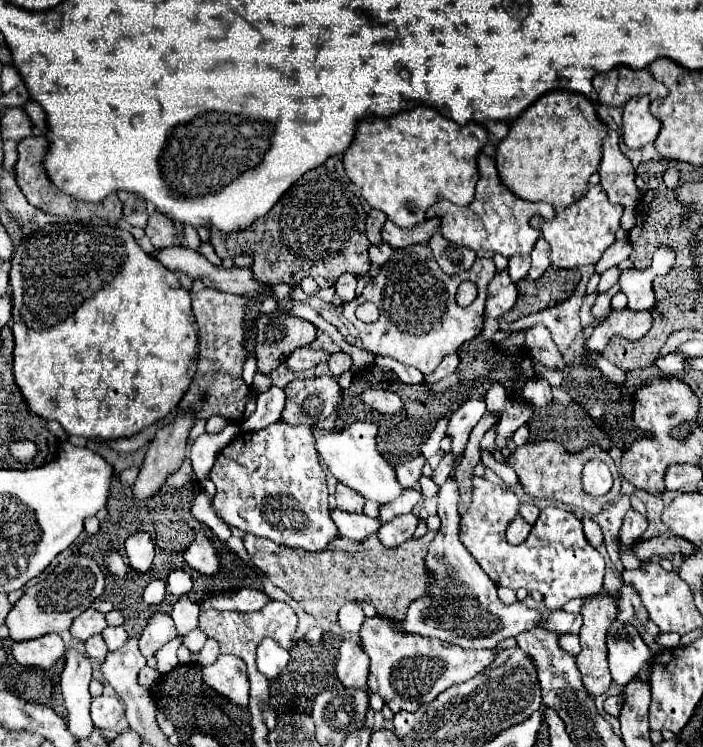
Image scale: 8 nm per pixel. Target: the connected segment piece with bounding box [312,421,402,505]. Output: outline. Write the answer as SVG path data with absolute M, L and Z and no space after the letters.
M356 421L344 431L322 431L312 427L312 435L316 439L316 451L326 461L330 473L340 483L358 491L362 497L384 505L396 499L402 493L402 487L396 481L394 469L386 463L386 459L380 455L376 447L376 433L378 433L378 425L372 421Z

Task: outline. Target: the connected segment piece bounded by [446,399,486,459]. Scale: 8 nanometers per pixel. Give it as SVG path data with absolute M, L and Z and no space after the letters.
M468 399L460 405L460 409L452 415L452 419L448 421L446 427L446 437L452 439L452 447L450 453L460 459L464 449L466 449L466 441L470 431L476 427L476 423L482 419L482 415L486 413L486 403L482 399Z

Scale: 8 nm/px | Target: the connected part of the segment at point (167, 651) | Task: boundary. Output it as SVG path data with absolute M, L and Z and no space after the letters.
M164 645L164 647L156 653L156 657L158 657L158 671L160 671L162 675L166 675L168 671L172 671L172 669L176 667L176 651L172 651L170 645Z

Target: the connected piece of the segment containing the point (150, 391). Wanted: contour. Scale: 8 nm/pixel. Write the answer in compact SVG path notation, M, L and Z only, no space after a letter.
M66 221L66 223L52 223L44 229L36 229L28 237L20 241L12 255L12 269L10 269L10 293L12 293L12 333L16 339L14 347L14 377L24 393L24 399L32 413L40 415L42 419L54 419L62 425L68 435L80 437L102 437L102 439L116 439L116 437L132 437L140 433L144 427L154 425L156 421L168 417L184 393L196 373L198 363L198 327L194 321L194 313L190 309L190 295L180 285L176 273L168 271L158 259L146 253L136 239L114 225L108 223L80 223L80 221Z

